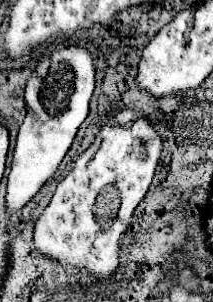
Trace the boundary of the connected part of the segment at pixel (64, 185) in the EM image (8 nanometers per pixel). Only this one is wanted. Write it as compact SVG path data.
M129 108L119 110L115 118L101 128L95 142L75 160L73 170L57 184L51 204L45 208L45 212L35 224L35 234L33 234L35 248L53 262L59 262L67 268L85 268L89 274L93 274L95 282L111 278L119 268L121 236L127 232L135 208L149 190L149 184L153 180L159 162L159 154L161 154L161 136L151 126L151 122L147 122L141 112Z

